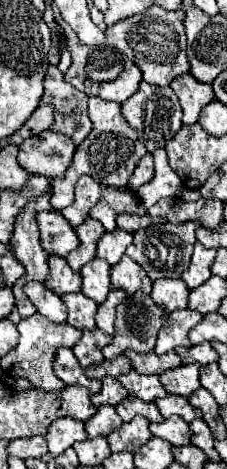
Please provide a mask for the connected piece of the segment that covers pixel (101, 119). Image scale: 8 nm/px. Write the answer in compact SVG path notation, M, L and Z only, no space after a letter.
M90 97L88 115L90 115L90 121L92 121L92 131L78 145L78 149L74 153L74 161L72 161L70 169L66 171L66 177L58 177L58 179L52 181L50 203L52 203L54 211L62 211L70 203L74 203L74 185L76 185L80 175L90 175L102 185L122 189L122 187L128 185L128 179L134 173L138 161L146 155L146 147L142 145L142 141L138 139L134 129L122 117L118 103L106 103L98 97Z

